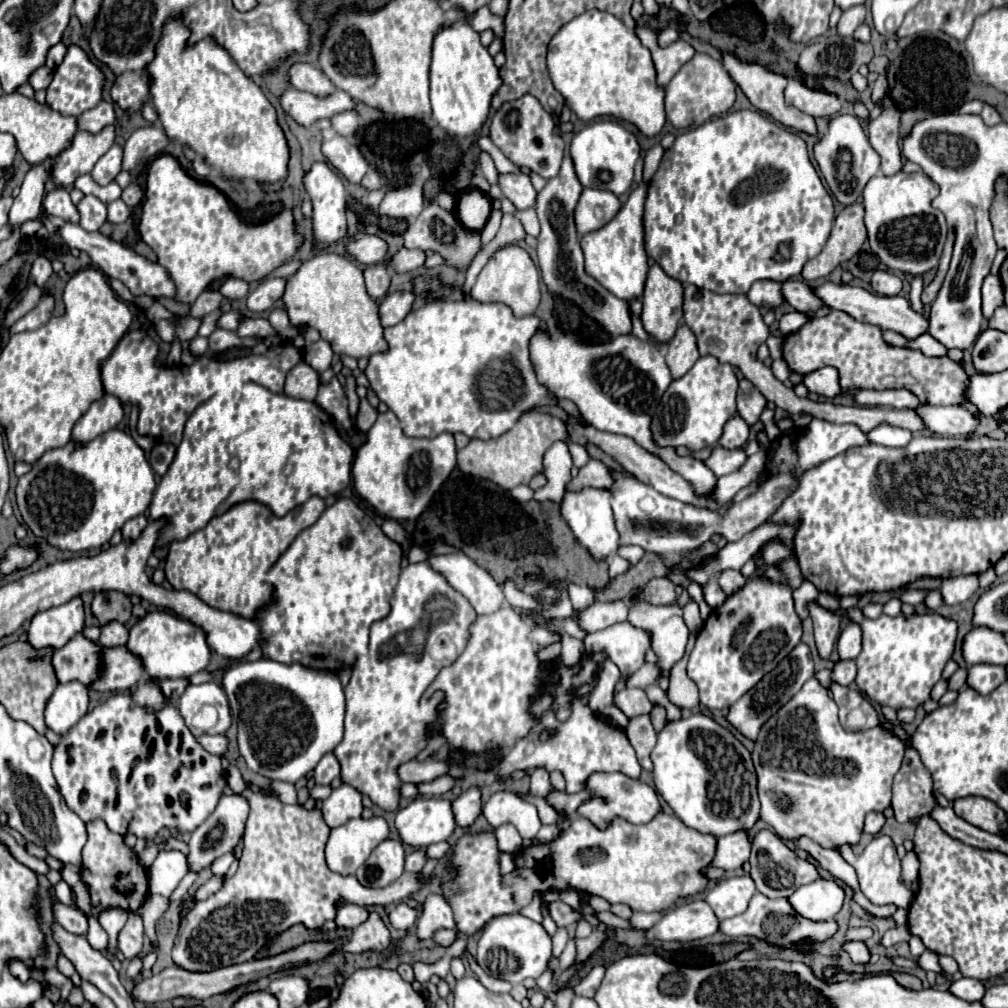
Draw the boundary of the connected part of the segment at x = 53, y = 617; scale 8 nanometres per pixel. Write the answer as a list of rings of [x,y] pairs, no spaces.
[[[80,598],[68,604],[38,612],[28,628],[28,642],[34,648],[62,648],[74,634],[84,628],[84,606]]]

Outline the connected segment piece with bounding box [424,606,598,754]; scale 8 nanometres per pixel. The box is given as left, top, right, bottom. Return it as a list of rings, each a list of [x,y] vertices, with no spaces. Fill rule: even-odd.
[[[504,606],[488,616],[478,616],[470,624],[466,650],[454,664],[442,668],[432,686],[424,692],[424,700],[432,698],[434,692],[444,694],[436,708],[438,714],[434,722],[426,728],[430,738],[444,736],[454,748],[468,754],[480,754],[492,746],[512,748],[520,738],[526,738],[548,712],[554,712],[560,722],[566,722],[576,700],[582,700],[584,704],[590,700],[590,692],[580,694],[576,690],[584,684],[592,688],[598,684],[598,664],[592,656],[582,656],[574,666],[556,660],[548,666],[546,674],[540,676],[536,654],[538,644],[530,638],[530,630],[532,626],[522,620],[512,606]],[[544,694],[552,696],[552,704],[542,710],[542,714],[534,714],[532,706]]]

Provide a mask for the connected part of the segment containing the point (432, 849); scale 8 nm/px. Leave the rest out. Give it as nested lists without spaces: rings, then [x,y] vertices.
[[[438,842],[438,844],[432,844],[426,848],[428,858],[444,858],[450,854],[450,850],[452,850],[450,842]]]

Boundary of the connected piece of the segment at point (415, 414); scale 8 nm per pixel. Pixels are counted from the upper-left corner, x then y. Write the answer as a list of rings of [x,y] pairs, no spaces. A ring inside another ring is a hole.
[[[460,292],[440,302],[417,298],[417,307],[412,307],[402,322],[384,328],[388,350],[372,354],[364,374],[378,398],[396,414],[406,436],[432,438],[440,432],[464,432],[468,438],[490,440],[508,432],[522,412],[534,406],[554,404],[554,396],[538,384],[528,356],[528,340],[540,326],[546,324],[536,316],[516,318],[504,304],[464,300]]]

